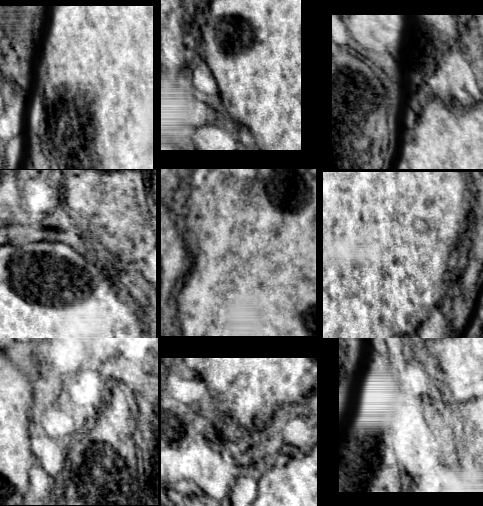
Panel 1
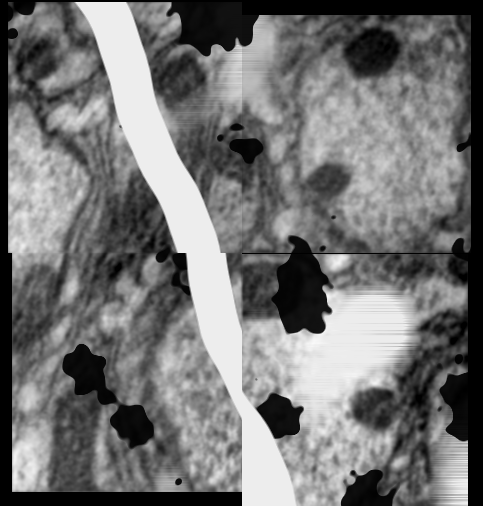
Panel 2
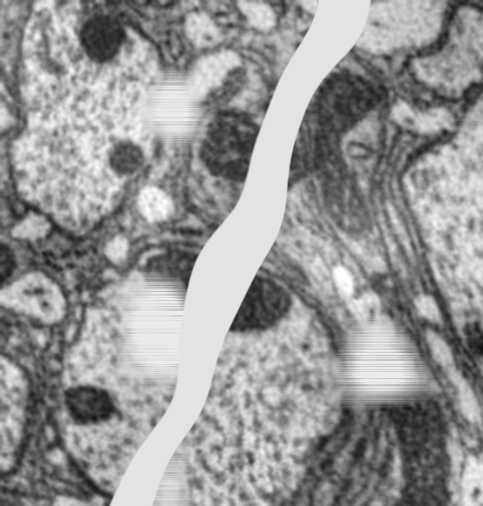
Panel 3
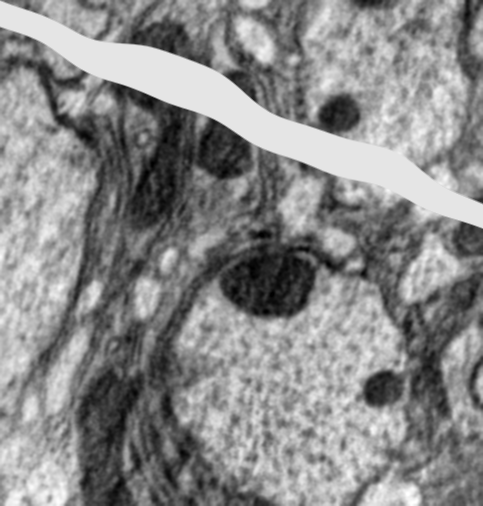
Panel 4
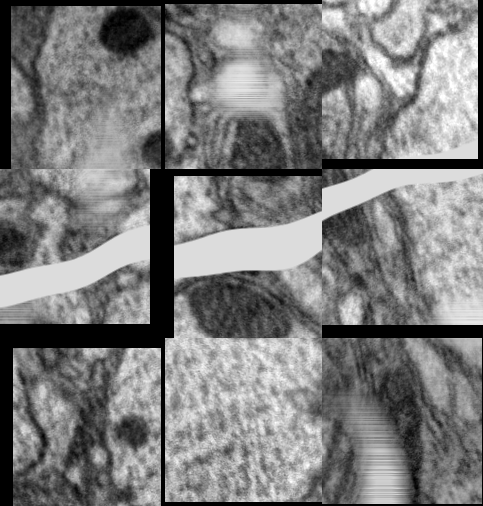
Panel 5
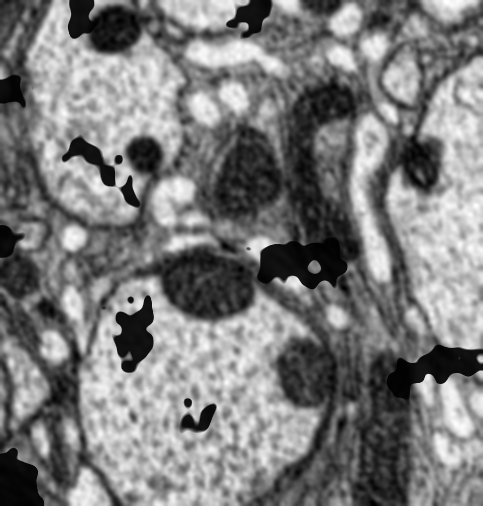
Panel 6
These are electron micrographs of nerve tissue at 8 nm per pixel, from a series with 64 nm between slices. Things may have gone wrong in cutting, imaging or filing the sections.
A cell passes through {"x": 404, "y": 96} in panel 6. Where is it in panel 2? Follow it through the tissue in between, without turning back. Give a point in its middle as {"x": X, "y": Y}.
{"x": 46, "y": 54}

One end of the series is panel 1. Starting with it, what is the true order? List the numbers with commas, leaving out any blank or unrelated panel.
1, 2, 3, 4, 5, 6

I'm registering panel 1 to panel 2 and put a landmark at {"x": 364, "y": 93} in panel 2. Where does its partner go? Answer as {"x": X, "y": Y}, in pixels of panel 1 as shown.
{"x": 292, "y": 230}

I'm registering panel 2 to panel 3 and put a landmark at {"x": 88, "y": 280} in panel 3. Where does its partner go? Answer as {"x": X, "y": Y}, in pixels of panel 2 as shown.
{"x": 368, "y": 282}

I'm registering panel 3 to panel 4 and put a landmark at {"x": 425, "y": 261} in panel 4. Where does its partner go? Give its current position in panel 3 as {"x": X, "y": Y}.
{"x": 43, "y": 284}

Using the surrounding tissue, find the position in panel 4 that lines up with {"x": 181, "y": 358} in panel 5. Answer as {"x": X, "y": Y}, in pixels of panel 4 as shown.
{"x": 318, "y": 343}

